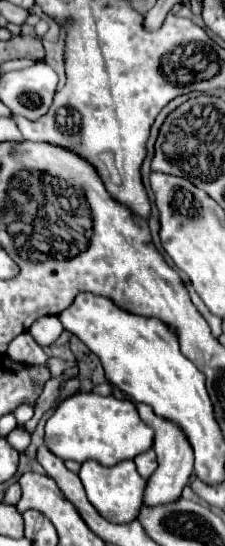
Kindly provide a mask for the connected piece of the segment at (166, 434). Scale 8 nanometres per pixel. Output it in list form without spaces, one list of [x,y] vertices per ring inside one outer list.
[[[137,404],[137,410],[139,410],[141,420],[149,428],[155,430],[153,450],[157,454],[157,464],[159,464],[159,468],[147,480],[143,506],[161,506],[161,504],[177,502],[181,498],[181,492],[183,492],[185,484],[189,482],[191,472],[193,472],[193,448],[189,446],[185,434],[181,434],[181,428],[177,428],[177,424],[165,422],[163,418],[157,418],[157,414],[153,414],[153,410],[149,410],[149,406],[145,406],[145,404]]]

